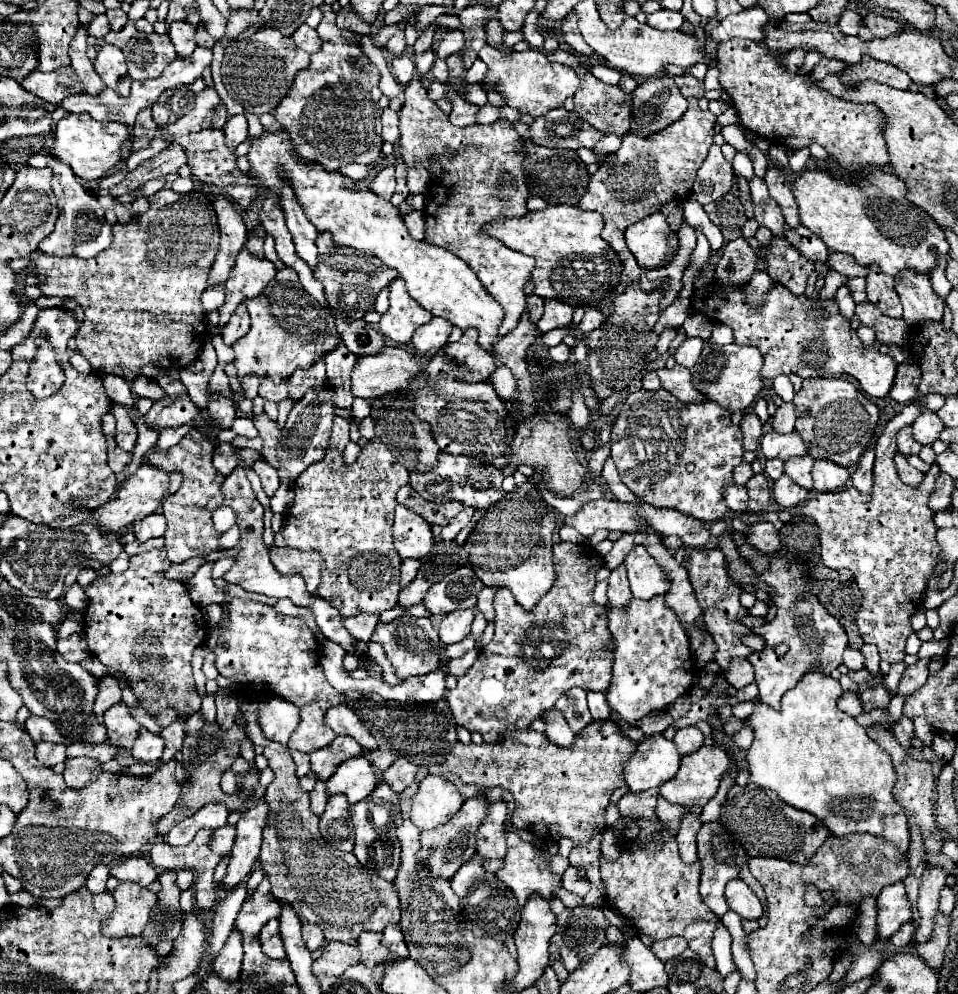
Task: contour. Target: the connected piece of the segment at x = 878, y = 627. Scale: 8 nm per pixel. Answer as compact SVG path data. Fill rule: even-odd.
M910 403L902 413L890 419L876 445L874 485L870 495L862 495L856 487L838 493L820 493L806 501L802 513L812 517L820 529L820 557L830 569L850 569L862 593L862 605L856 613L856 625L864 643L874 643L880 659L886 663L900 663L906 655L904 645L910 633L912 613L918 609L922 593L932 577L940 557L936 541L936 525L928 507L928 497L934 489L934 479L940 467L934 463L928 477L916 487L900 481L894 465L896 433L900 427L914 423L922 407Z

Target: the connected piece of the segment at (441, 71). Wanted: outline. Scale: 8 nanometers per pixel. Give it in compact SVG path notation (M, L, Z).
M436 59L436 61L434 61L434 65L432 65L430 75L432 75L436 81L446 83L446 81L448 81L448 69L446 69L446 63L444 63L442 59Z

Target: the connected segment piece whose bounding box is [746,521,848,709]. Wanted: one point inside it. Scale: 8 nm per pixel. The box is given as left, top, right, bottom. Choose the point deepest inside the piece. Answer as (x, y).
(816, 639)

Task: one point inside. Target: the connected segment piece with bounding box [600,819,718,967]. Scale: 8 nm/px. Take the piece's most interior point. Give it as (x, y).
(658, 894)

